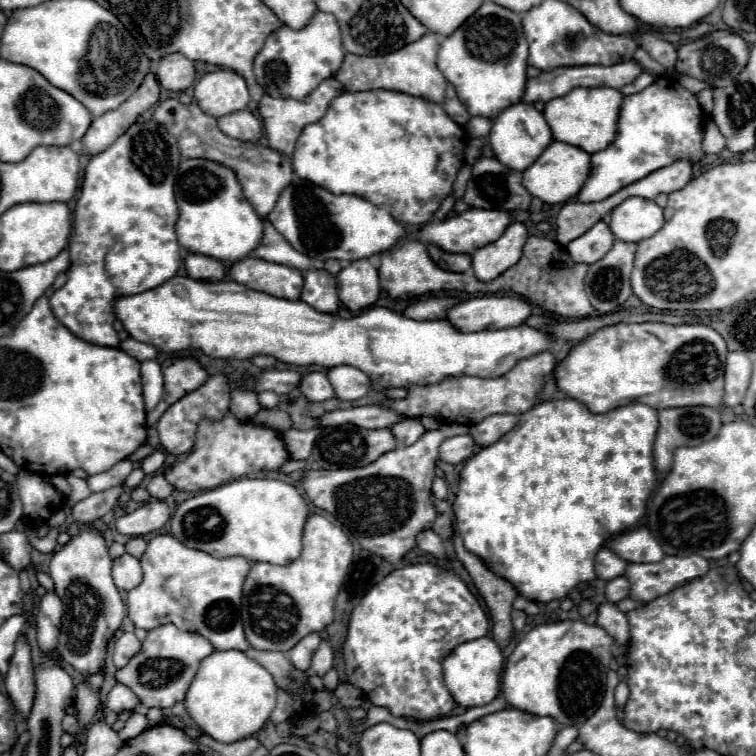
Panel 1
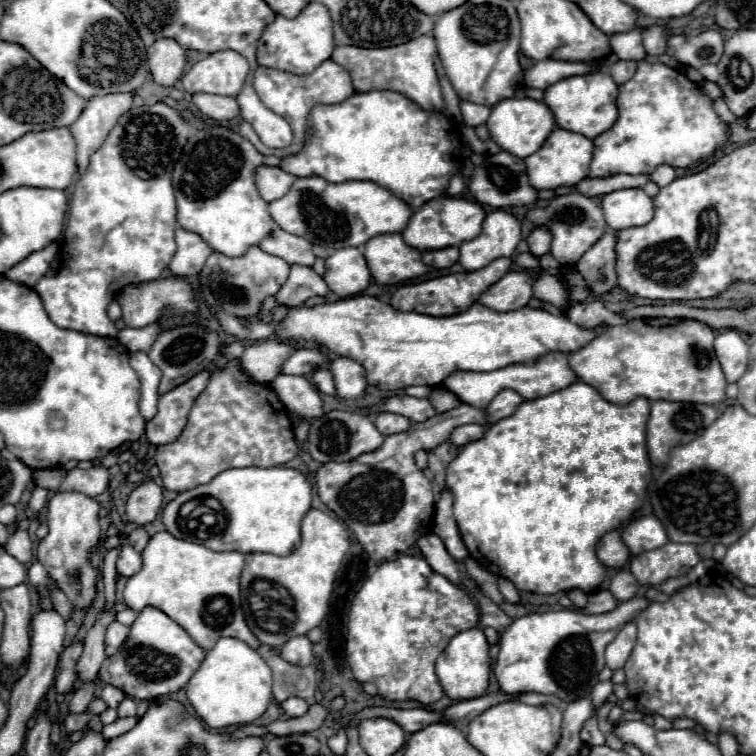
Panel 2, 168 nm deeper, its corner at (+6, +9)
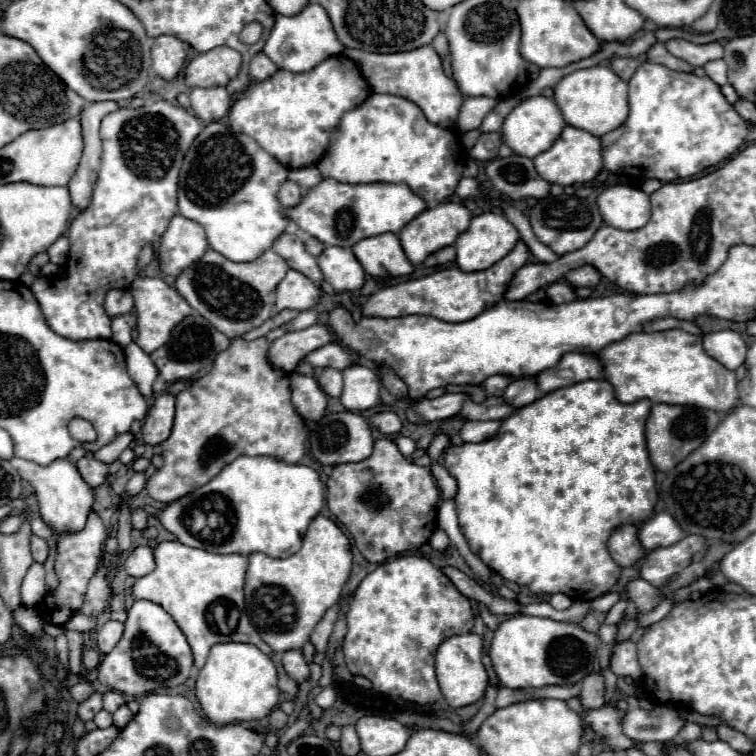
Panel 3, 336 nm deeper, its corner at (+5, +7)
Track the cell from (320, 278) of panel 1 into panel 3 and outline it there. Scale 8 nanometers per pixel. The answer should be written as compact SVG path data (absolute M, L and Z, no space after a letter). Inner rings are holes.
M289 270L277 286L275 310L281 312L289 308L289 310L303 312L303 310L313 308L319 302L319 296L321 296L319 286L315 286L309 278L305 278L297 270Z

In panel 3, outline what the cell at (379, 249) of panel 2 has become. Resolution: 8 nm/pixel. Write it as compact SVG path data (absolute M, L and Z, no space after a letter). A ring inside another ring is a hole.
M377 234L371 238L363 238L355 242L351 250L361 262L363 270L371 276L375 276L375 260L391 276L409 276L413 272L413 264L407 260L395 234Z

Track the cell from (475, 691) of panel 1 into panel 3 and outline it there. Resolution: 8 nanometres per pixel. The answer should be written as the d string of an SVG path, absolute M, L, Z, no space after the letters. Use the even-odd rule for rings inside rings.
M473 632L463 636L451 636L439 644L435 654L435 672L437 672L439 688L449 706L461 708L483 698L489 682L481 658L483 658L483 640Z

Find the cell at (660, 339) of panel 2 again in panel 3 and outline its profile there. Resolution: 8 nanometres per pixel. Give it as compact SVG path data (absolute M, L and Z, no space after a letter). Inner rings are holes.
M665 330L665 332L653 332L653 334L633 332L627 338L609 344L597 356L603 364L603 378L615 386L615 396L619 398L619 402L629 404L629 402L647 398L651 402L697 406L697 408L707 408L715 412L729 412L739 402L735 372L727 370L723 364L707 356L701 346L701 336L689 334L685 330Z

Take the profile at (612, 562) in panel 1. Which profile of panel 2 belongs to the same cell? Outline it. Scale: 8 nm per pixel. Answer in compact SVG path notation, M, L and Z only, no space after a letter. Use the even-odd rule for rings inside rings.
M616 530L602 536L602 540L596 546L596 556L608 568L624 568L624 564L628 564L630 560L630 552L622 544L620 534Z

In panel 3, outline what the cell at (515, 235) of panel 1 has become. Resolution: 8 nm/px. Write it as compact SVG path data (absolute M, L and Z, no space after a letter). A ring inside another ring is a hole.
M485 212L485 214L473 216L471 222L469 222L469 228L457 236L457 240L453 244L455 250L457 250L457 260L455 262L463 272L487 270L497 260L507 256L517 242L519 242L519 232L513 228L513 224L503 214Z

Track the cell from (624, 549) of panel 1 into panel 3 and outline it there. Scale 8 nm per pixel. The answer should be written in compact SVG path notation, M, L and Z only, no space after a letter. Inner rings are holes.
M669 512L655 514L639 528L639 540L645 550L671 546L685 536L687 536L685 530L677 524L677 520Z

